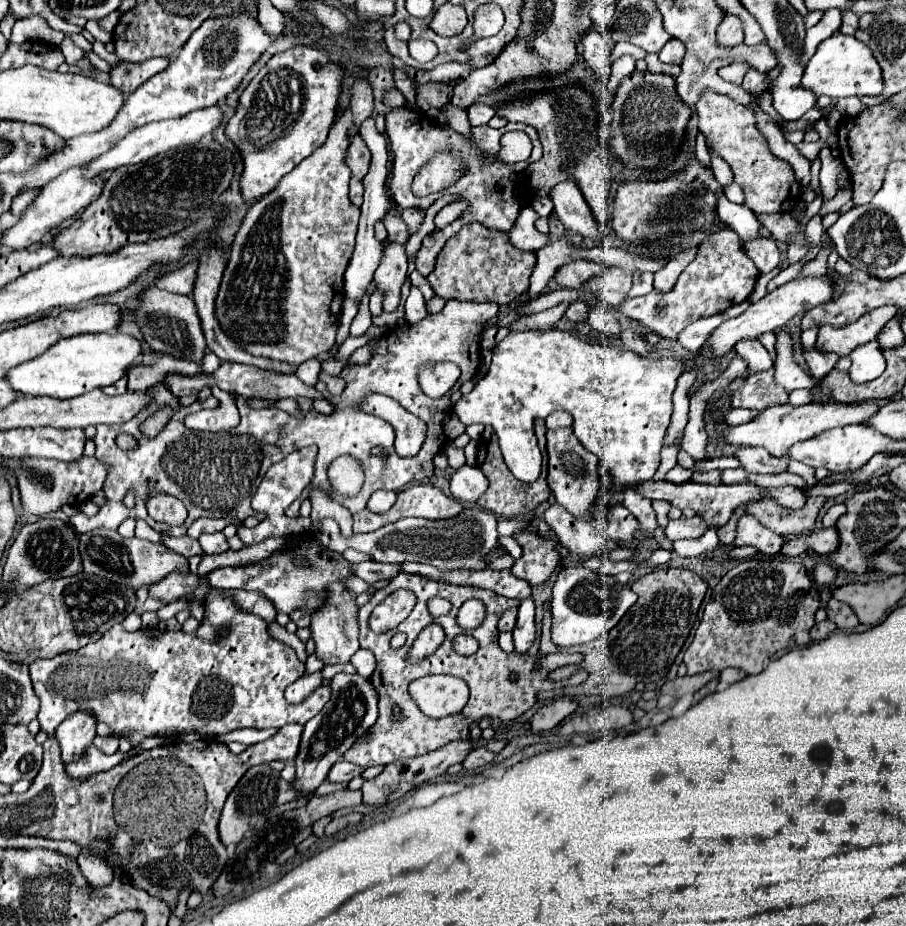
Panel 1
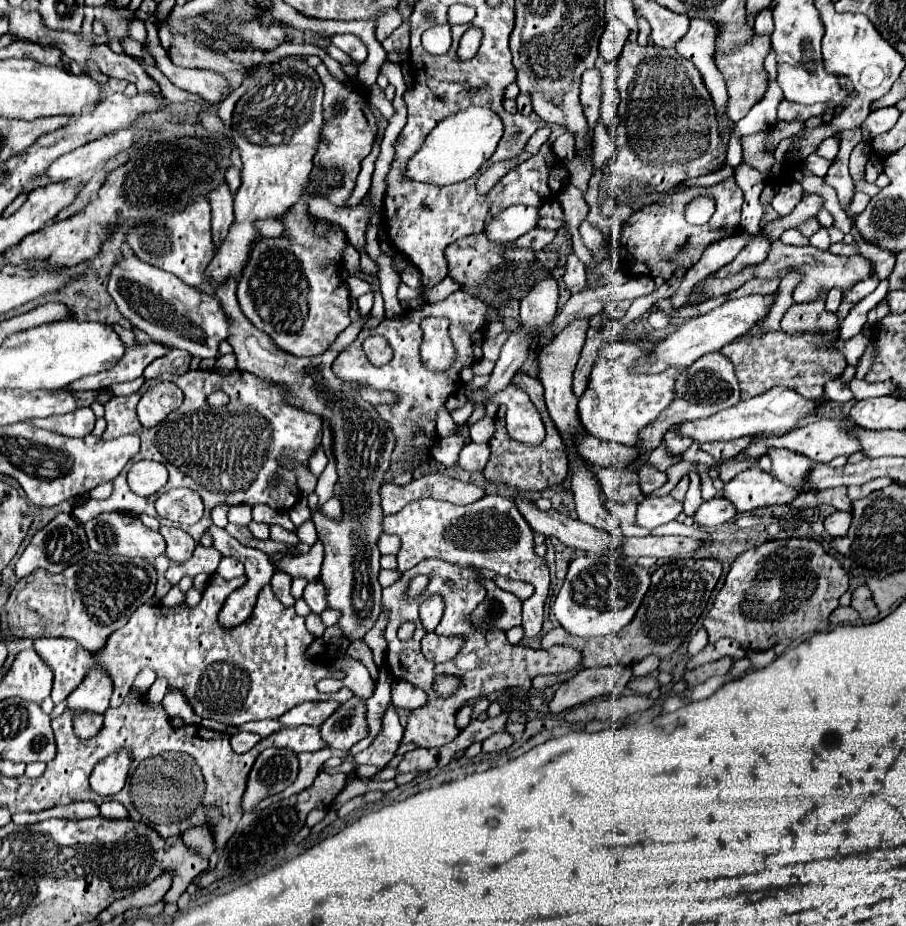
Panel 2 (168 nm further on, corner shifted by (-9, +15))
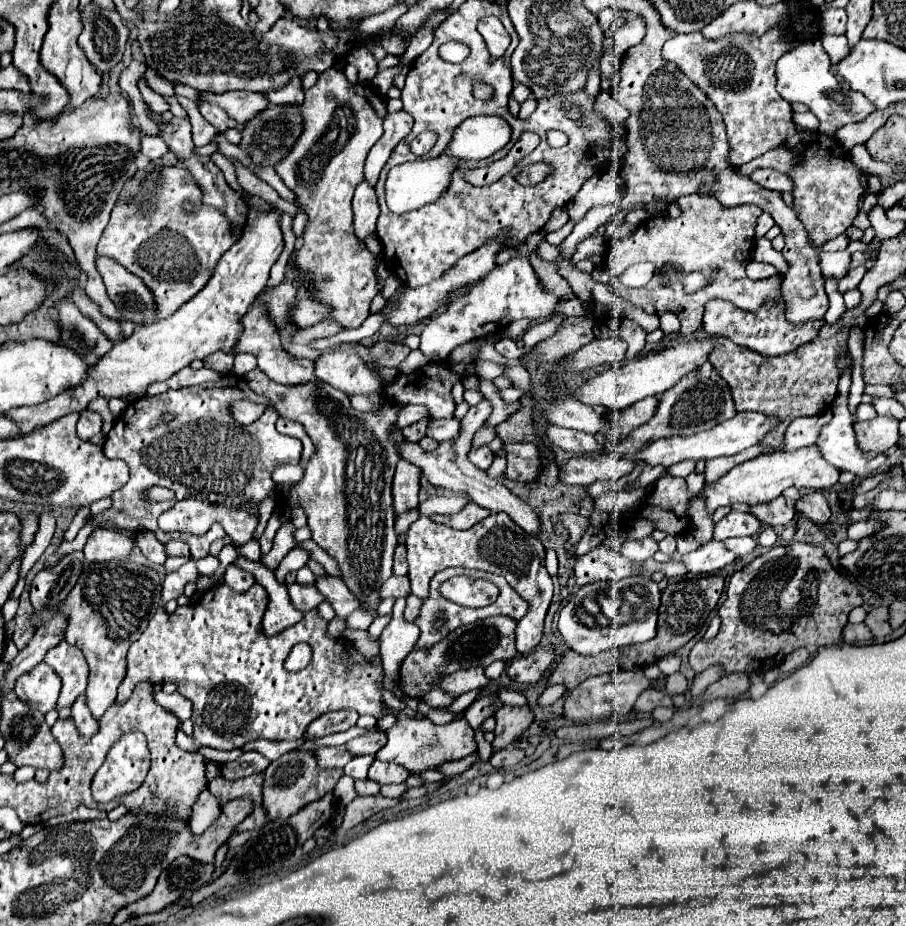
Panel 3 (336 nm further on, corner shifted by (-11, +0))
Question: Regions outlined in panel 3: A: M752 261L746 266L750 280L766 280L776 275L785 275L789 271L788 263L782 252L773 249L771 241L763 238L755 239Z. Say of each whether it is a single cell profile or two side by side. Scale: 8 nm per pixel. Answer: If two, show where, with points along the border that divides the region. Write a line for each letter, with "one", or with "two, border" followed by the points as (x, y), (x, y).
A: two, border (753, 260), (770, 263), (778, 273)

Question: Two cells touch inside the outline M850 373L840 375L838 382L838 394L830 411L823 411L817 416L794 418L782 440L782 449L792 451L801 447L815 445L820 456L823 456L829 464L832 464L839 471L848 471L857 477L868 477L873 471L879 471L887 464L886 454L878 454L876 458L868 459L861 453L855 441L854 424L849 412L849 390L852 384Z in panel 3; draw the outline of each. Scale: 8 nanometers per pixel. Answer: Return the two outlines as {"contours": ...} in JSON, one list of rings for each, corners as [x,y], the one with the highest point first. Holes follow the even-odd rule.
{"contours":[[[[850,373],[840,375],[838,382],[838,394],[835,398],[833,406],[831,407],[832,417],[831,421],[827,423],[818,432],[817,439],[815,441],[815,446],[818,448],[818,452],[821,452],[820,456],[823,456],[829,464],[832,464],[839,471],[848,471],[856,475],[857,477],[868,477],[873,471],[879,471],[887,464],[886,454],[878,454],[876,458],[868,459],[863,453],[861,453],[857,443],[855,441],[854,424],[852,423],[851,413],[849,412],[848,402],[849,402],[849,390],[852,384],[852,376]]],[[[823,411],[817,416],[794,418],[782,440],[782,449],[792,451],[801,447],[812,446],[818,432],[831,421],[832,411]]]]}

